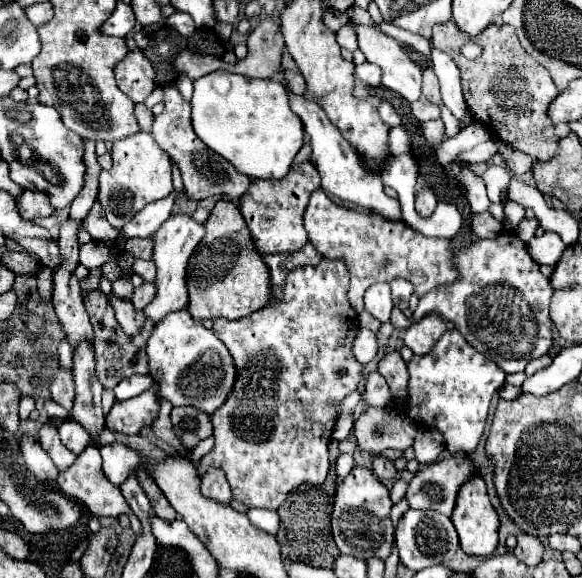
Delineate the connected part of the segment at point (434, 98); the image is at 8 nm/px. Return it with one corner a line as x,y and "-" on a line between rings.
425,69
423,73
423,95
427,97
429,103
441,105
441,91
439,91
439,83
433,69

